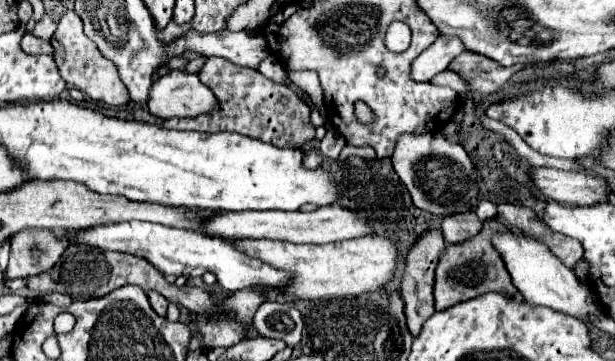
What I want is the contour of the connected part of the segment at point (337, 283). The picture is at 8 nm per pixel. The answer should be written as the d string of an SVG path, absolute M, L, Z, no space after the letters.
M364 236L330 244L292 244L280 240L238 240L234 246L252 258L288 270L294 280L280 294L296 298L342 298L360 296L364 292L376 292L394 280L398 264L398 246L386 236Z

